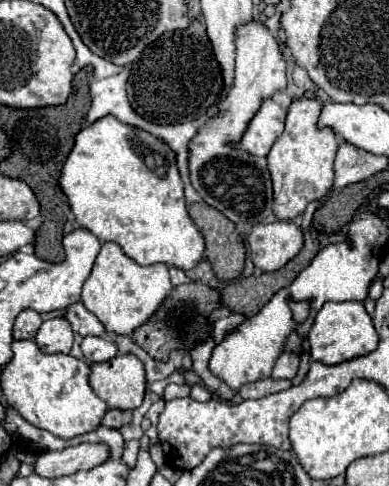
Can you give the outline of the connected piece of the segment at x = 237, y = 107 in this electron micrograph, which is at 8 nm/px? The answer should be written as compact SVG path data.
M249 21L237 27L237 39L235 39L235 81L233 87L227 91L227 97L217 105L217 113L211 115L205 125L197 131L197 135L191 139L189 145L189 173L191 173L191 185L193 189L201 195L201 199L223 211L223 215L227 219L231 219L233 223L261 223L265 217L271 215L271 207L273 207L273 189L271 189L271 175L267 169L267 159L263 157L255 157L243 149L237 149L235 143L241 141L247 125L251 123L251 119L255 117L255 113L259 111L259 107L263 105L265 99L273 97L275 91L285 89L287 85L287 65L283 59L283 53L279 49L277 39L273 37L273 33L259 21Z

